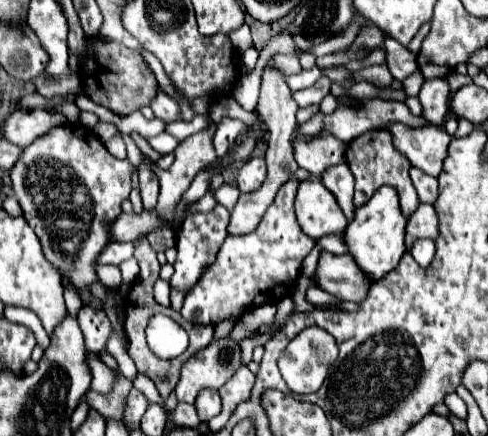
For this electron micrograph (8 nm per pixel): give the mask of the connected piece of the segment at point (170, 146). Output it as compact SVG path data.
M160 133L158 137L148 139L148 143L150 143L150 147L156 149L158 153L174 153L174 149L176 149L176 145L178 145L180 141L178 141L176 137L168 135L168 133Z

